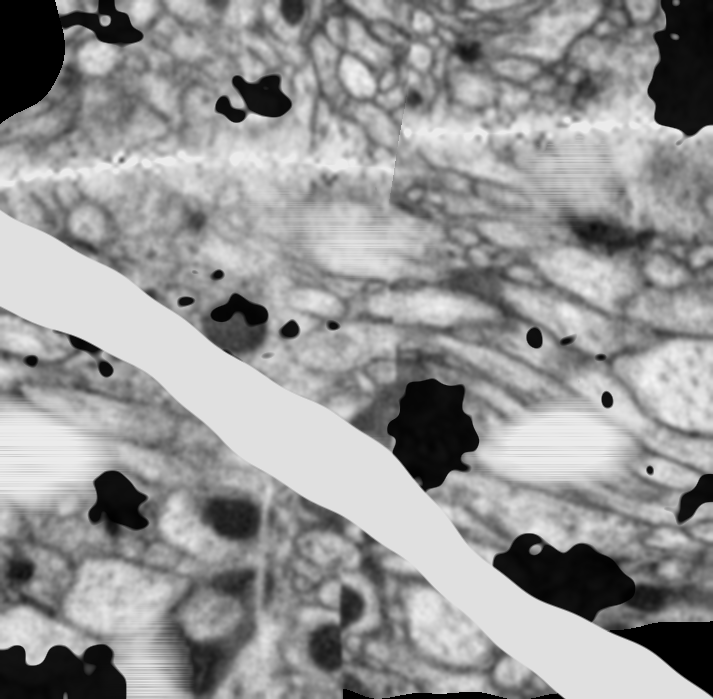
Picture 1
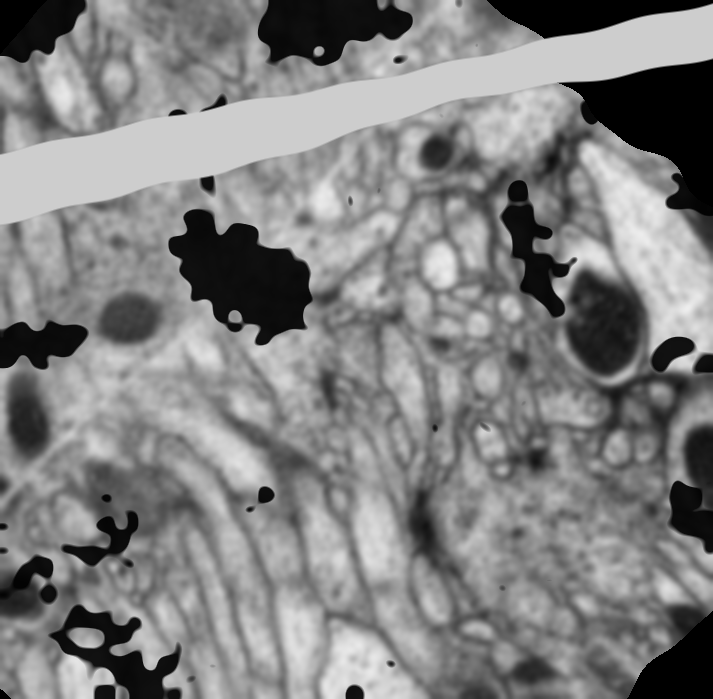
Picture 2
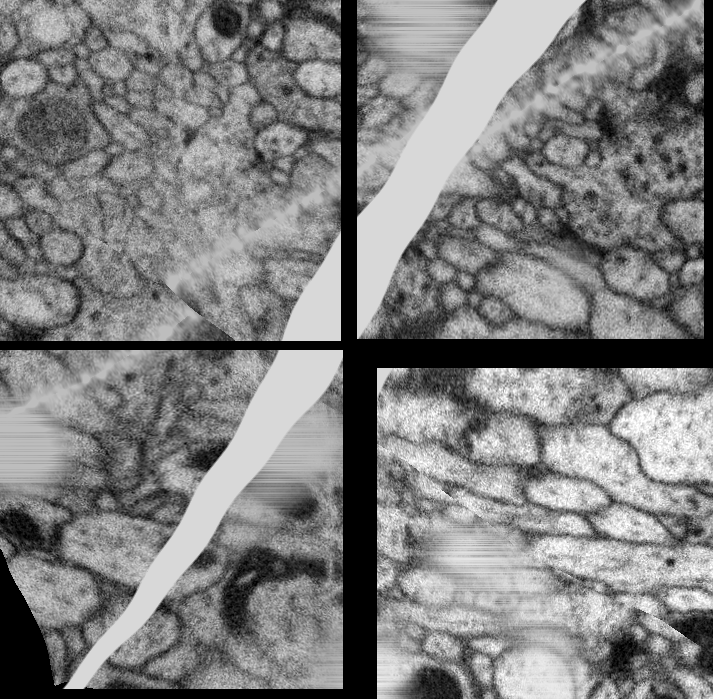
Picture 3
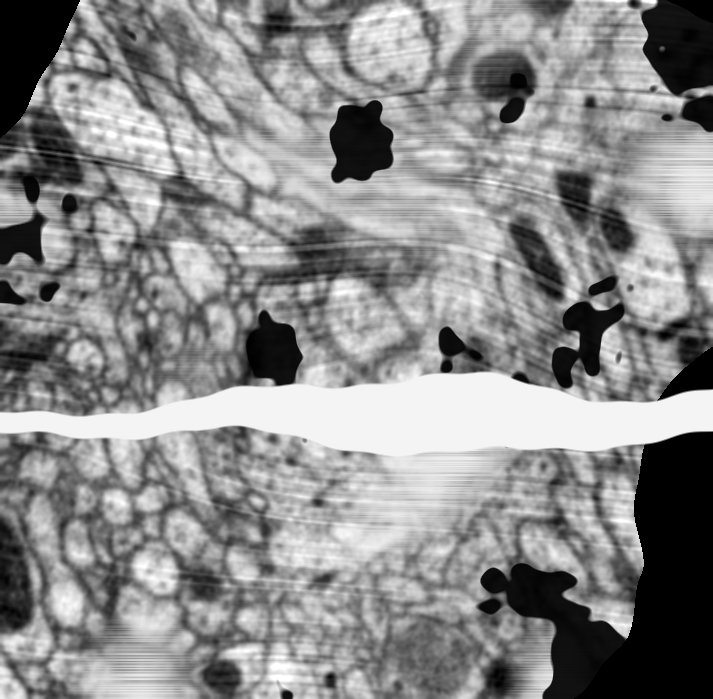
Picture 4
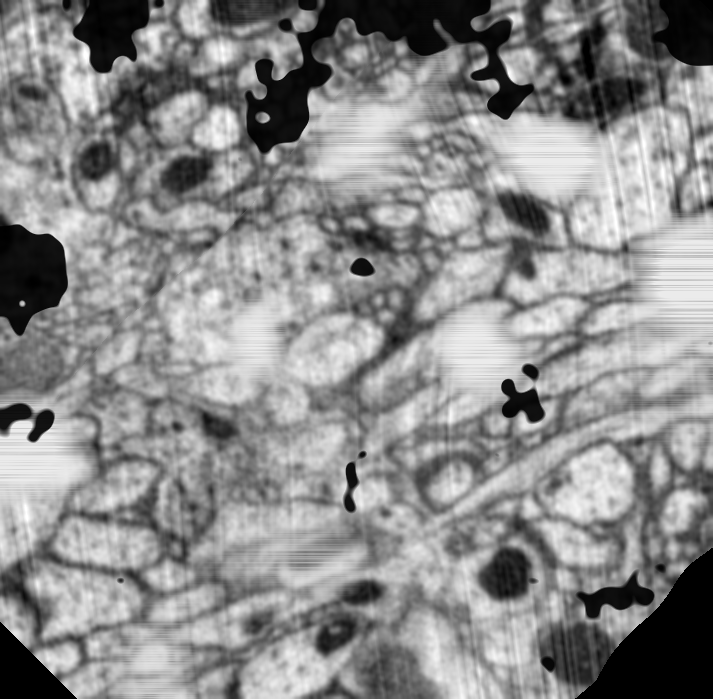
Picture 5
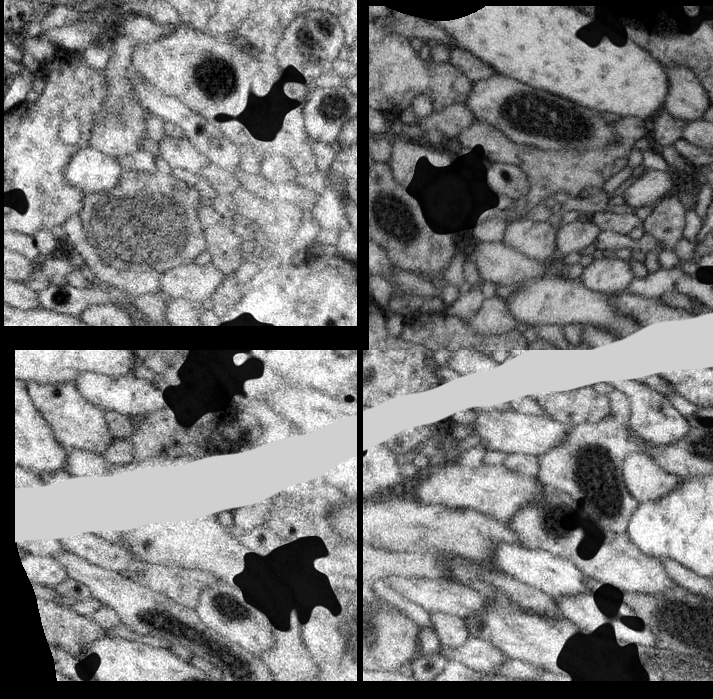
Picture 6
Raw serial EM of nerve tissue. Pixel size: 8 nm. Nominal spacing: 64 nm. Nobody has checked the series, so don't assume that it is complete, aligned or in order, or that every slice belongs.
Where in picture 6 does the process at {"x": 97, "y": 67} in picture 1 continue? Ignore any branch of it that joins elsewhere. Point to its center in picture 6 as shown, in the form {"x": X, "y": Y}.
{"x": 88, "y": 171}

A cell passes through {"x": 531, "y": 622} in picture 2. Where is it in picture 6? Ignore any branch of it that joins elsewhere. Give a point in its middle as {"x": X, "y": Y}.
{"x": 709, "y": 387}

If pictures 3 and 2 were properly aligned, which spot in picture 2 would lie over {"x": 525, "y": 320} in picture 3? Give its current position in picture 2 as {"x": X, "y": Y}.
{"x": 345, "y": 527}

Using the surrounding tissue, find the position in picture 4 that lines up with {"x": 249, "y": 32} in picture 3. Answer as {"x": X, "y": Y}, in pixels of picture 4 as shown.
{"x": 202, "y": 653}

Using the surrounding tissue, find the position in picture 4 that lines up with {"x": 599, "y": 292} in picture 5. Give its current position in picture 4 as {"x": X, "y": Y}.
{"x": 203, "y": 136}

